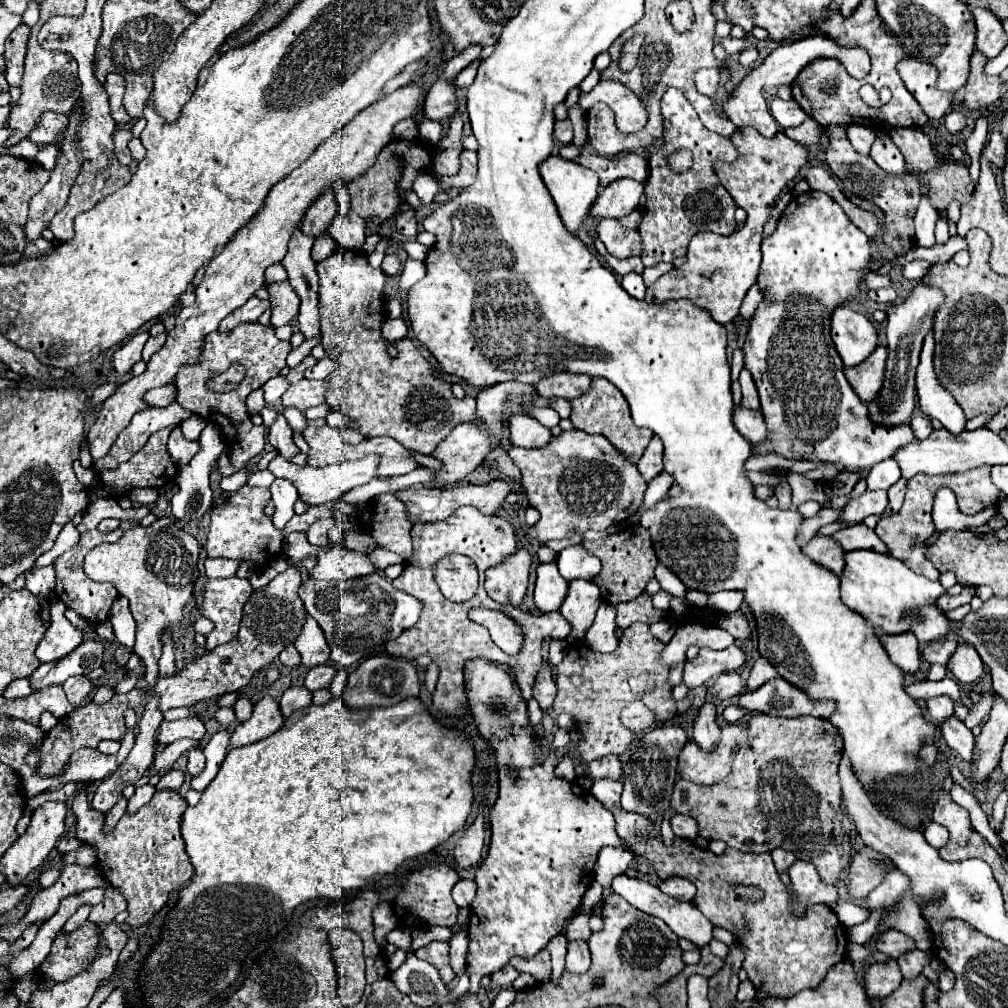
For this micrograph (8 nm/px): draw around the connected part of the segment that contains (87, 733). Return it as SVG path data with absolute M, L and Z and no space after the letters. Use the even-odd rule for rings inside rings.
M133 689L131 693L125 693L125 695L115 695L111 701L103 703L103 705L95 705L93 701L75 711L75 713L69 713L67 717L59 719L59 725L55 729L51 729L47 735L45 735L45 741L43 741L43 749L41 749L41 755L43 755L43 763L39 767L39 773L43 775L55 775L59 771L65 769L65 763L69 761L69 755L81 747L97 747L99 741L103 739L113 739L113 741L119 741L119 737L125 733L125 721L123 721L123 711L131 705L135 711L145 705L147 701L147 691L141 691L141 689Z

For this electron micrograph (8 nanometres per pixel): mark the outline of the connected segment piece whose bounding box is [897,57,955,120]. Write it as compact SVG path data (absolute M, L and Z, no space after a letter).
M905 57L903 61L897 63L897 71L899 71L905 87L913 93L913 97L930 120L939 120L947 115L955 95L937 89L939 71L931 63L923 63L913 57Z

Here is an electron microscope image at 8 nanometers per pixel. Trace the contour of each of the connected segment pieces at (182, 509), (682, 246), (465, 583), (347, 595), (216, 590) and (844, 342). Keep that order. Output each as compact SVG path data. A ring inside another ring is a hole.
M209 421L205 425L205 429L201 431L201 435L199 435L199 443L201 443L201 451L189 461L189 465L179 467L179 473L177 473L177 479L175 479L177 481L177 493L171 497L171 511L173 511L173 517L177 519L179 527L185 521L201 519L213 505L211 503L213 501L213 493L211 493L211 487L209 487L209 473L211 473L215 461L219 459L219 455L225 449L225 439L221 435L219 425Z
M667 89L661 99L663 113L663 145L649 159L649 183L647 205L643 207L643 219L637 227L643 249L641 259L645 267L657 265L661 261L671 263L675 257L687 255L687 245L697 231L713 231L719 235L731 235L737 227L735 223L735 201L729 191L719 183L713 173L713 163L717 159L735 161L735 147L731 139L719 137L711 133L697 117L691 103L677 89ZM681 147L689 147L693 151L693 167L687 173L673 173L667 165L667 155L675 153Z
M451 555L437 565L437 585L451 601L467 601L477 591L477 567L469 557Z
M379 573L349 581L311 581L309 577L309 581L299 587L299 597L307 613L319 623L333 661L341 667L349 667L373 655L385 655L385 643L399 637L403 629L415 625L421 613L421 605L415 597L399 593L399 589Z
M209 579L203 591L203 607L199 613L213 621L213 631L206 636L206 649L229 643L239 630L243 605L251 597L253 587L247 579Z
M837 307L833 311L831 339L845 367L863 363L878 345L877 330L872 322L849 307Z

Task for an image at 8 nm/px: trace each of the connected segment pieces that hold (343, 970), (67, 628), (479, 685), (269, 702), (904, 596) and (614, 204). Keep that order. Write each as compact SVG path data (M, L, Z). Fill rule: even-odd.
M335 929L329 933L339 977L339 999L345 1007L357 1005L365 989L365 957L363 941L349 929Z
M55 599L51 602L49 629L45 631L43 639L35 649L35 655L41 663L49 663L59 657L65 657L67 653L71 653L71 649L75 649L75 645L83 641L83 631L75 629L65 619L65 610L66 606L61 600Z
M469 659L465 663L465 695L479 735L491 745L493 755L497 757L499 771L499 797L489 813L489 853L475 871L477 895L471 903L469 947L465 957L467 975L471 979L467 993L477 995L479 981L485 975L503 969L511 957L533 959L555 935L563 931L567 917L575 913L581 905L583 893L593 883L593 865L599 849L603 845L619 847L621 839L615 833L615 821L609 809L605 809L575 781L569 783L553 775L559 761L553 751L535 741L527 715L527 701L523 699L515 673L509 665L487 659Z
M265 695L253 705L251 719L239 723L231 735L231 747L243 747L251 745L255 741L261 741L275 733L279 727L283 727L283 715L277 705L277 701L271 695Z
M847 551L845 553L845 569L841 573L841 599L859 613L861 617L867 619L877 631L883 631L887 635L899 635L909 629L917 635L919 641L933 641L939 637L945 637L951 629L949 619L945 613L935 607L935 601L939 595L945 593L939 581L929 581L925 577L919 577L903 561L891 557L891 555L881 555L875 551Z
M619 179L611 185L603 187L599 197L593 201L589 215L591 217L627 217L631 211L639 207L639 197L643 193L643 185L637 181Z

